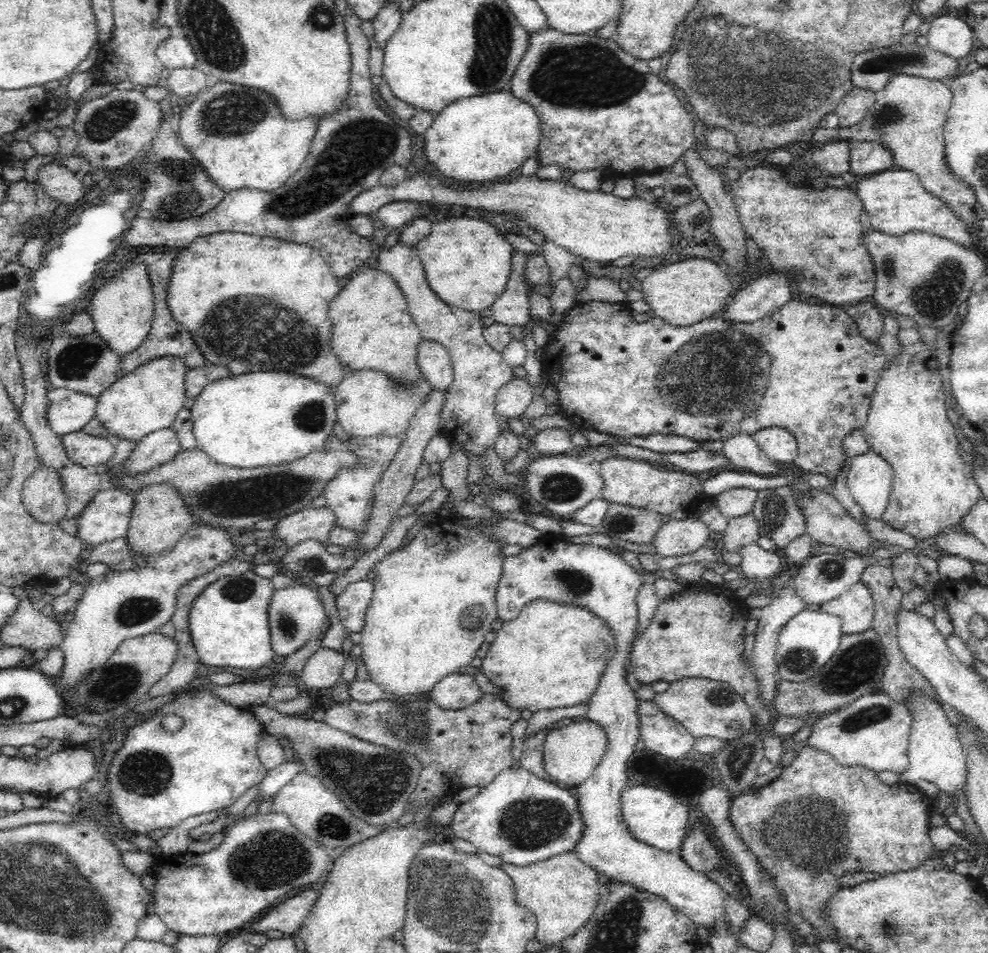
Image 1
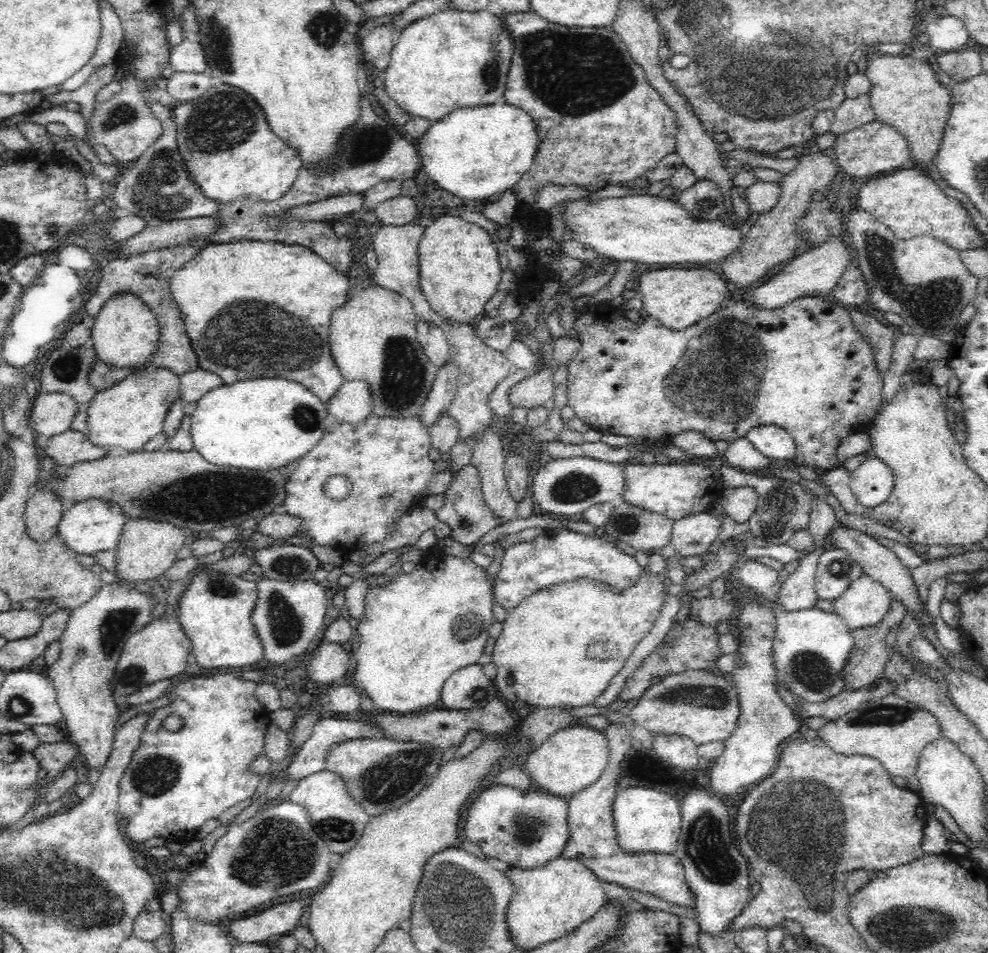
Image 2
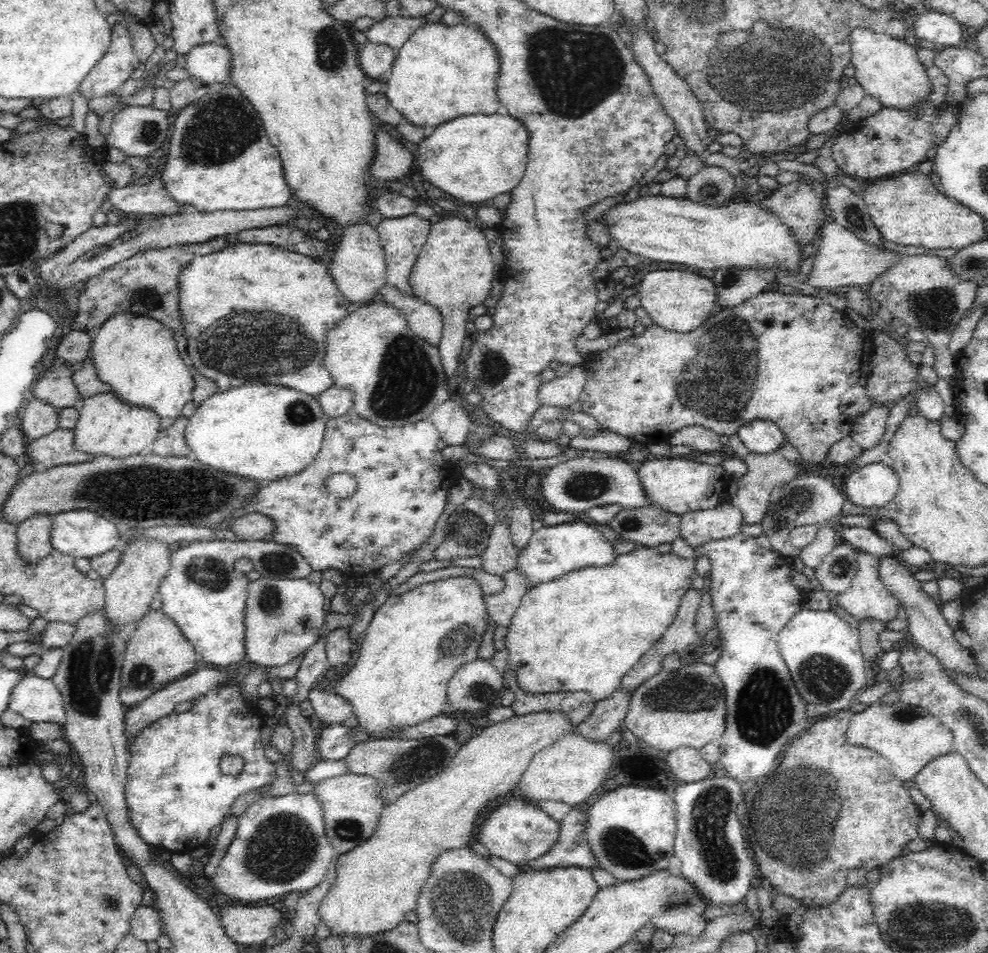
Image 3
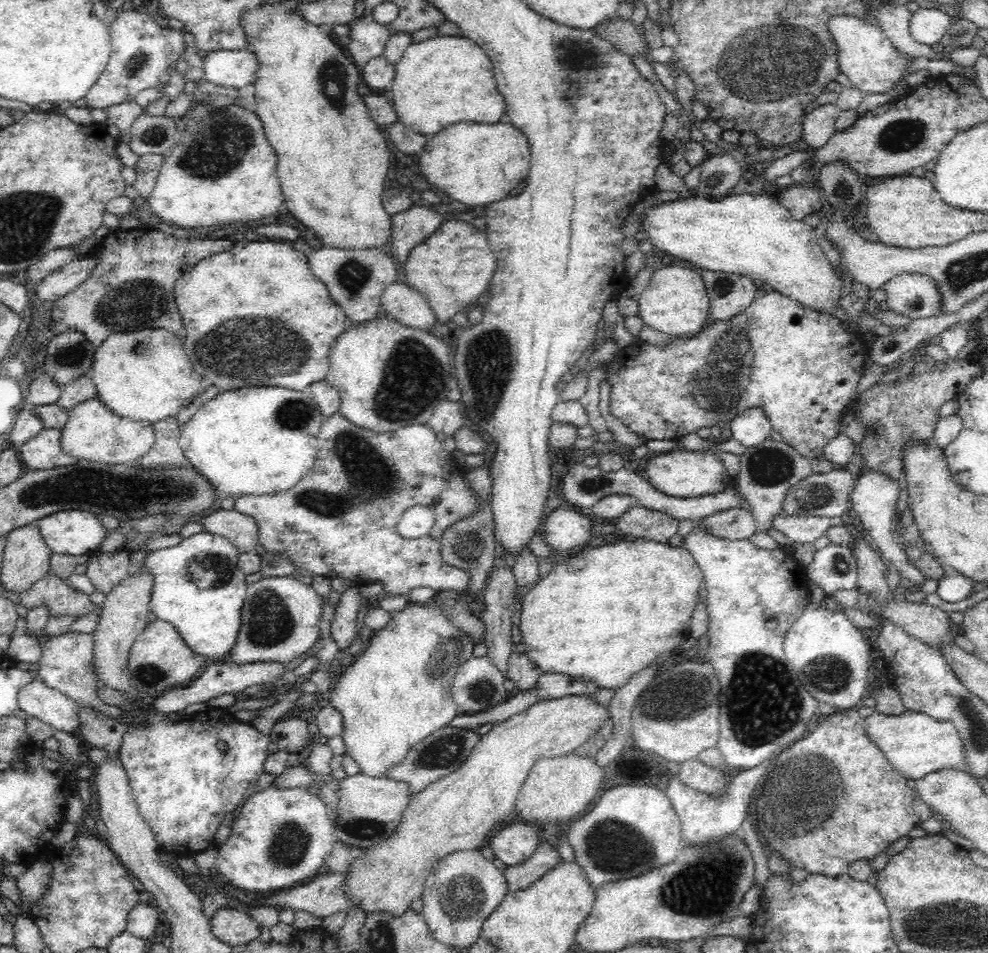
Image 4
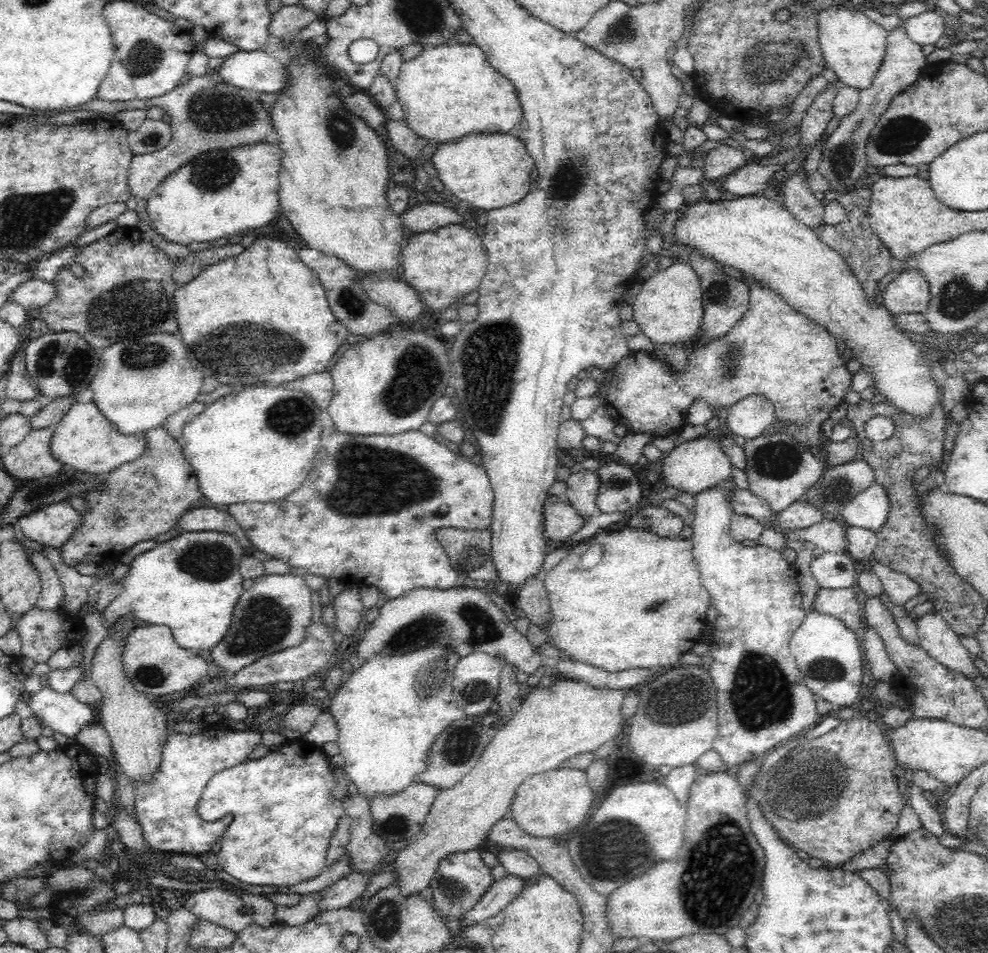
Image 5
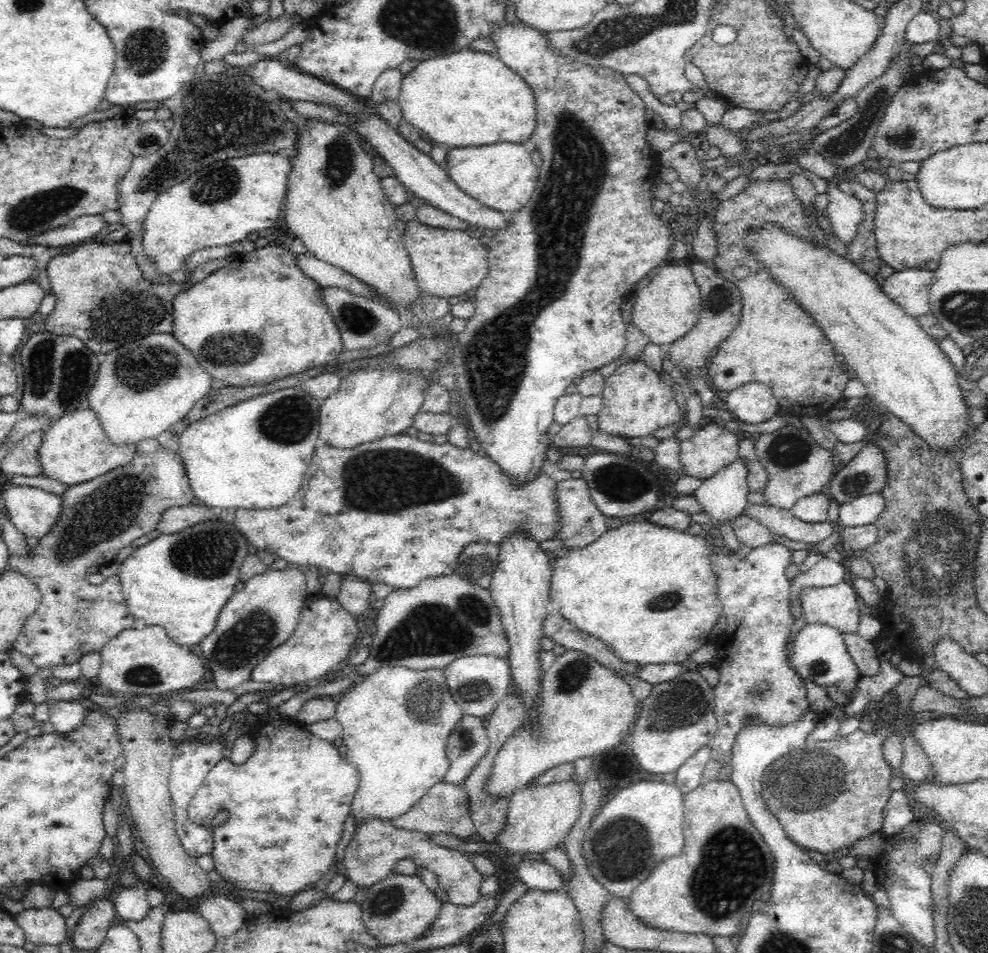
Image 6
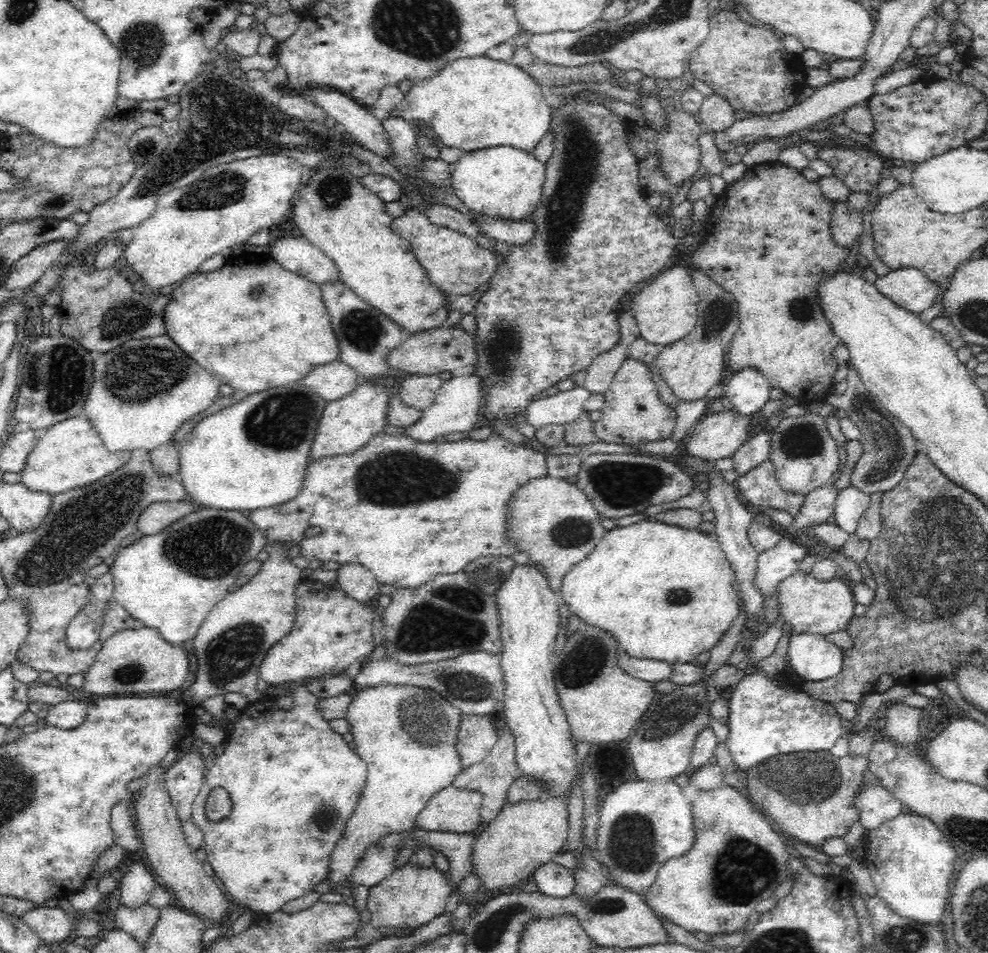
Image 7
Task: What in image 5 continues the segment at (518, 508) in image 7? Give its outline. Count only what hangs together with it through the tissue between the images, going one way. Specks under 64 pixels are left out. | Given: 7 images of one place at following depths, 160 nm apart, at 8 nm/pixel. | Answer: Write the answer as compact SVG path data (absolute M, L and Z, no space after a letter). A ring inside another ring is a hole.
M590 470L572 473L566 482L564 493L566 502L574 507L580 517L588 521L598 514L596 498L598 490L598 476Z

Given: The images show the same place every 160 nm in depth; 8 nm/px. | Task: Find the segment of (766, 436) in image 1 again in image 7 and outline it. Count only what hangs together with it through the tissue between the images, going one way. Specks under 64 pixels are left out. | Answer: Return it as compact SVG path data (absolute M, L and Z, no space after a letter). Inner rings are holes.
M746 366L746 369L725 378L725 381L727 384L724 399L740 414L751 415L769 400L770 384L753 366Z

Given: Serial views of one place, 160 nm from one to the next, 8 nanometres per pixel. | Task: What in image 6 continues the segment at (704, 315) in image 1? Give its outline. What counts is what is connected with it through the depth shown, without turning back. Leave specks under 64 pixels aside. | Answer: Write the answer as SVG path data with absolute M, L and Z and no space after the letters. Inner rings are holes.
M687 262L665 264L651 275L646 288L635 289L634 294L632 321L650 339L650 343L670 346L697 324L701 310L701 293Z

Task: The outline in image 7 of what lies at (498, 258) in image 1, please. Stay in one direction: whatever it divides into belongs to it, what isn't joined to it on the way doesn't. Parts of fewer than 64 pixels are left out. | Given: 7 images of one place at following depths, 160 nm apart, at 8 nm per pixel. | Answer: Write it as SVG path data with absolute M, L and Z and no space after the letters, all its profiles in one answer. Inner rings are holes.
M406 209L404 214L394 218L391 228L412 246L412 251L426 271L430 283L438 287L445 296L473 294L481 285L490 282L498 270L496 254L478 246L473 238L448 227L432 224L425 212Z

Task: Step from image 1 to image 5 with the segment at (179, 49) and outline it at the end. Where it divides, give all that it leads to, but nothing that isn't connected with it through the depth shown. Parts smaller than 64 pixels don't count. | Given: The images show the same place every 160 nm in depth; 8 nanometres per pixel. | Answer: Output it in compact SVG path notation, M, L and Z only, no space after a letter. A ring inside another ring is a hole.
M240 51L227 56L216 74L232 86L261 93L281 91L287 85L285 66L275 54L264 51Z

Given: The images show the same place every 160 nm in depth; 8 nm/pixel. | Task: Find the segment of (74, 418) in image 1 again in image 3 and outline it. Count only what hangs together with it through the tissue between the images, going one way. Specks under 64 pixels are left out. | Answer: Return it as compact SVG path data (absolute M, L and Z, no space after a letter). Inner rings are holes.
M28 397L20 415L20 431L27 445L58 429L58 409L40 400Z

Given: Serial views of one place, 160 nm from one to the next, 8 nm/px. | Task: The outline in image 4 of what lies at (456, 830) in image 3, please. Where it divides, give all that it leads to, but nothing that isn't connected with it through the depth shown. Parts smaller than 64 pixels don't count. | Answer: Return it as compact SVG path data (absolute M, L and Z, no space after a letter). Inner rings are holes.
M568 694L560 698L542 700L492 728L480 738L470 758L467 758L458 770L430 783L426 790L414 795L390 838L367 847L363 859L352 864L352 870L346 873L348 880L343 886L345 894L351 900L350 907L361 906L361 910L366 913L379 910L393 916L402 916L411 902L423 893L425 882L436 862L454 851L479 850L494 826L510 816L523 782L536 762L542 759L564 758L567 754L576 752L578 747L592 740L602 730L602 726L610 721L609 704L600 704L588 694Z

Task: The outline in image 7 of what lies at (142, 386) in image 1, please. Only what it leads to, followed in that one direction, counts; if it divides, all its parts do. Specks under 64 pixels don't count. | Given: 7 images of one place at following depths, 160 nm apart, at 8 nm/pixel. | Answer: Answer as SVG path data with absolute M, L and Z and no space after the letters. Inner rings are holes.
M67 418L46 429L30 450L20 472L20 480L26 489L46 491L50 496L78 487L88 486L98 479L112 474L124 466L130 458L130 451L109 451L99 437L90 419Z

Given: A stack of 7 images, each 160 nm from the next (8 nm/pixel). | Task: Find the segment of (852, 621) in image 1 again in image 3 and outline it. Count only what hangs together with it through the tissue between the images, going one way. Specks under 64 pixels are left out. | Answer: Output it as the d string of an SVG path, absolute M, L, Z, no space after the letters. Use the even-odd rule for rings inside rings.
M859 551L856 576L850 588L836 598L837 604L857 620L873 618L887 623L900 614L898 599L879 580L879 560Z

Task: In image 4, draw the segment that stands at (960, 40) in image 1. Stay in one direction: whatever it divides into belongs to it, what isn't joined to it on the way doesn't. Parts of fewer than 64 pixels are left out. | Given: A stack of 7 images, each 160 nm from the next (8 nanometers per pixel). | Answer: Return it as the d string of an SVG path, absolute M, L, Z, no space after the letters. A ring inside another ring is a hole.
M919 8L911 16L909 31L912 38L919 44L931 47L940 43L940 38L950 31L952 18L939 8Z

